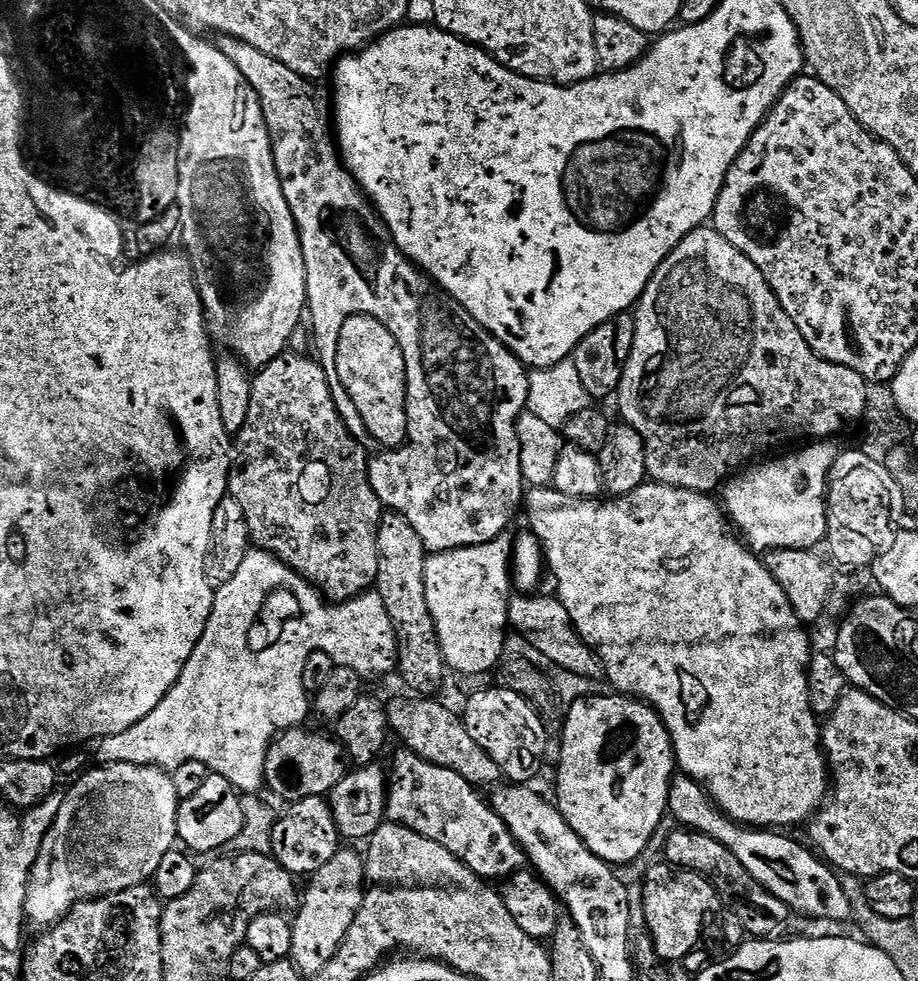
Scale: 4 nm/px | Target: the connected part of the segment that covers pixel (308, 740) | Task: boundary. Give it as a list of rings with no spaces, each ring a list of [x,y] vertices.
[[[304,726],[288,728],[275,736],[266,750],[264,783],[267,791],[287,802],[304,800],[307,796],[327,797],[350,770],[350,761],[340,743],[331,735],[323,736],[320,732],[307,732],[306,729]]]

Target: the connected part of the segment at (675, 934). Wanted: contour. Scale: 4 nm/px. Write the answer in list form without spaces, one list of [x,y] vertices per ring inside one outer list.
[[[659,862],[644,876],[644,926],[647,935],[652,935],[655,955],[673,962],[687,961],[687,956],[696,948],[704,919],[718,904],[716,887],[704,876],[674,868],[667,862]]]

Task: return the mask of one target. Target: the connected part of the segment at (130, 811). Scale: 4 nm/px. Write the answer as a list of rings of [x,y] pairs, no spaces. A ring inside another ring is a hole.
[[[109,764],[107,766],[96,766],[85,771],[83,775],[75,781],[76,784],[69,792],[63,793],[64,801],[58,810],[58,818],[50,826],[46,838],[40,847],[38,858],[34,862],[31,874],[28,875],[28,889],[26,890],[26,902],[24,903],[24,914],[29,925],[37,924],[37,929],[47,930],[53,924],[57,924],[75,904],[81,904],[83,900],[96,900],[100,896],[118,894],[122,890],[139,888],[147,885],[153,874],[158,870],[158,865],[162,862],[162,857],[169,852],[177,843],[176,815],[180,809],[180,795],[174,790],[174,782],[171,775],[165,769],[154,766],[138,766],[137,764]]]

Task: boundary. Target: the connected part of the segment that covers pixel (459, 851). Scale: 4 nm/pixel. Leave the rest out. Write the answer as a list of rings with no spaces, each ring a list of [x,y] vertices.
[[[400,750],[400,753],[393,758],[392,768],[387,769],[387,774],[386,816],[391,823],[406,826],[422,834],[422,838],[430,838],[430,842],[438,842],[438,846],[446,846],[446,850],[450,850],[450,854],[454,854],[458,862],[462,862],[475,876],[479,876],[485,882],[496,882],[492,880],[500,879],[503,881],[525,867],[524,852],[520,849],[514,834],[510,834],[506,822],[498,818],[498,814],[485,797],[484,800],[480,797],[481,789],[475,784],[466,782],[462,774],[454,770],[446,770],[446,766],[426,762],[426,758],[407,750]]]

